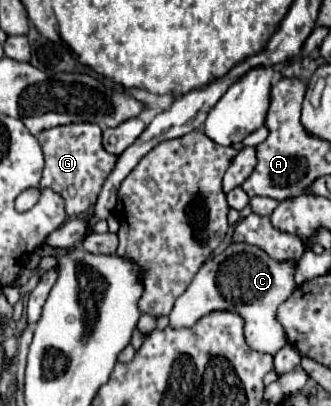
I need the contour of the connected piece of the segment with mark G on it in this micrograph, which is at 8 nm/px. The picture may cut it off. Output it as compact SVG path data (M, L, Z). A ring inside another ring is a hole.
M91 122L67 124L43 130L39 136L39 144L45 154L45 168L41 186L49 186L65 198L67 216L83 216L89 208L93 208L97 194L105 178L113 172L119 156L105 152L101 144L101 128Z

